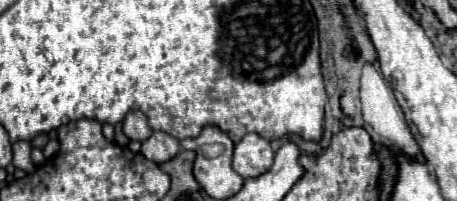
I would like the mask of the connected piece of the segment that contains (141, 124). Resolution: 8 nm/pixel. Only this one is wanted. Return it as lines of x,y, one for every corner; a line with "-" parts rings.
135,109
135,111
129,111
125,121
123,121
123,133
129,137
129,139
135,139
135,141
145,141
149,135
151,135
151,127
147,123
147,117

